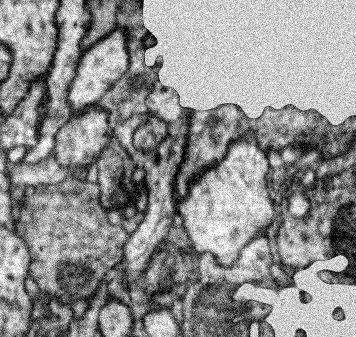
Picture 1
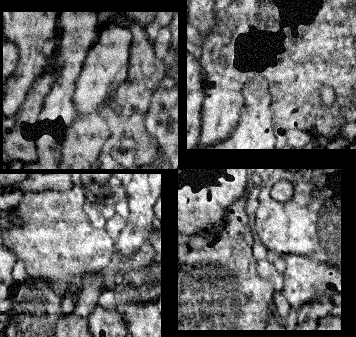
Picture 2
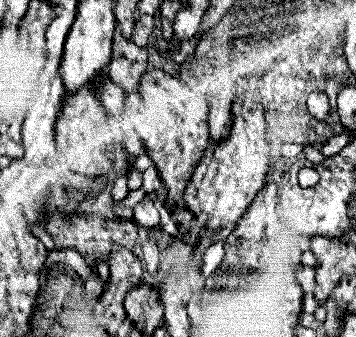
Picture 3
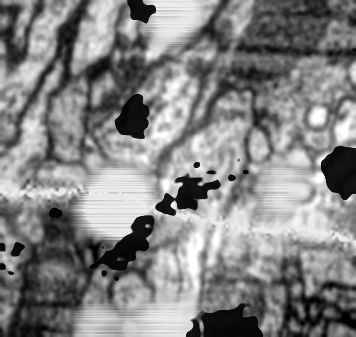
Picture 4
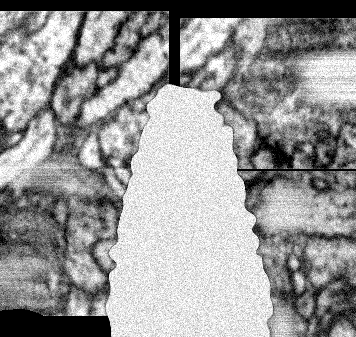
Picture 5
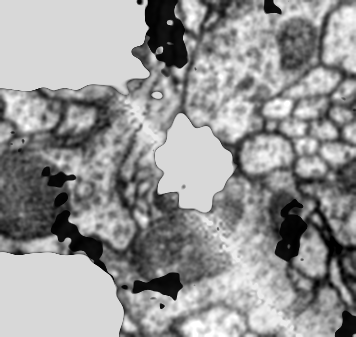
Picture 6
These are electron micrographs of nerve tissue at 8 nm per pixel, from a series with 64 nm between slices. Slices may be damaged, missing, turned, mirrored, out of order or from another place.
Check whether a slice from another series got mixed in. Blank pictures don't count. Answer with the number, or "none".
6

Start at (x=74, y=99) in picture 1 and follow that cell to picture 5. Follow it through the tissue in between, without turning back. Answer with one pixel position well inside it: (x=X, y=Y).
(x=97, y=36)

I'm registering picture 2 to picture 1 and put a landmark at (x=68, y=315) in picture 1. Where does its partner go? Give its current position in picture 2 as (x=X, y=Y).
(x=58, y=321)

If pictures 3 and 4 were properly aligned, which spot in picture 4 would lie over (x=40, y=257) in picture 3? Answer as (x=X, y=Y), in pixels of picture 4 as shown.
(x=32, y=259)

